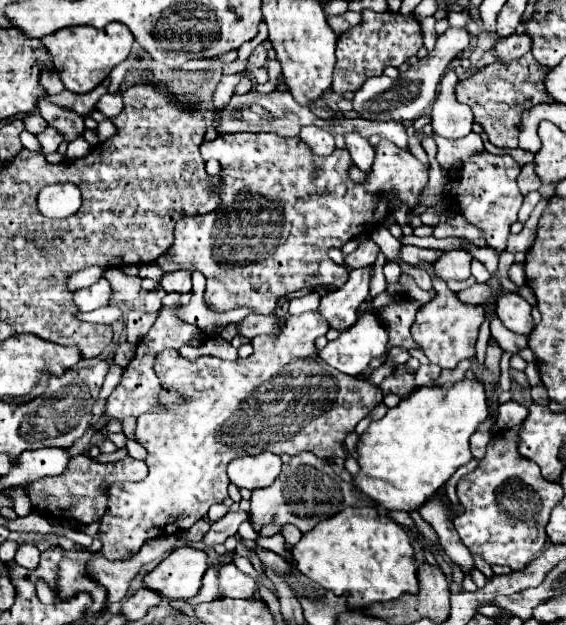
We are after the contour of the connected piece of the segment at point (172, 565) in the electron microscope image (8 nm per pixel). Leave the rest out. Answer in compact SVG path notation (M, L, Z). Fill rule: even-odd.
M183 546L173 550L155 570L145 574L145 588L153 588L167 598L191 598L201 588L201 578L209 568L205 550Z

